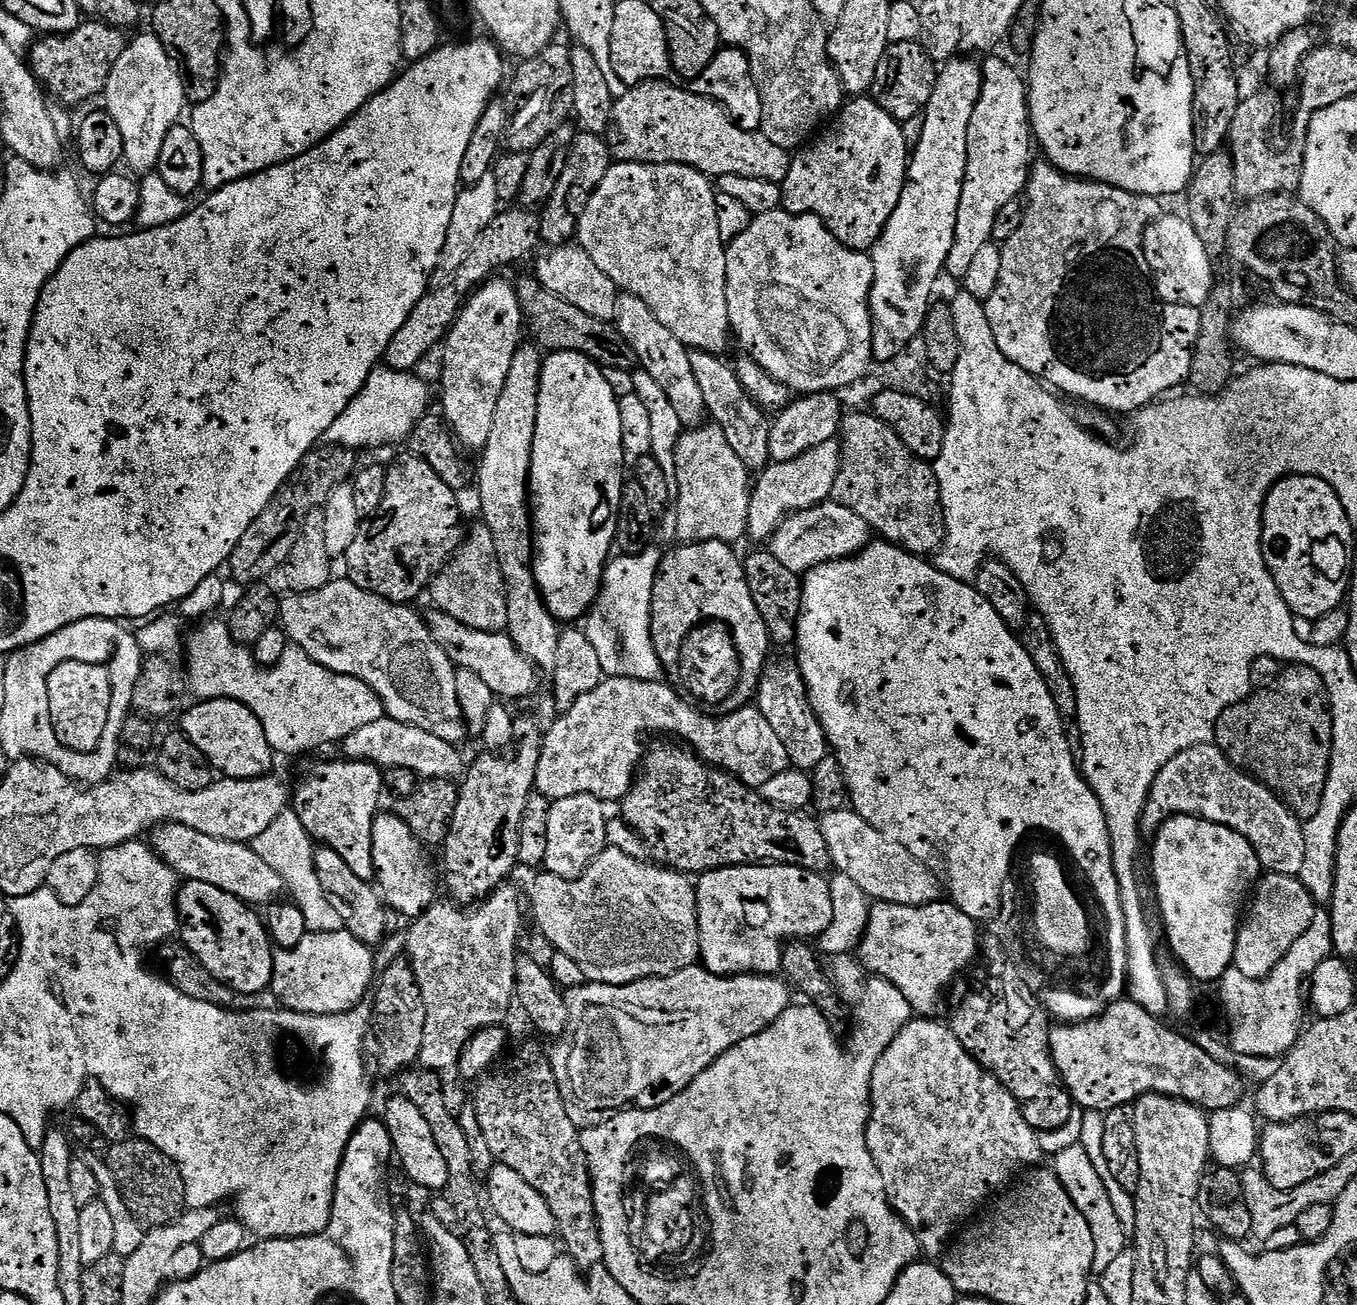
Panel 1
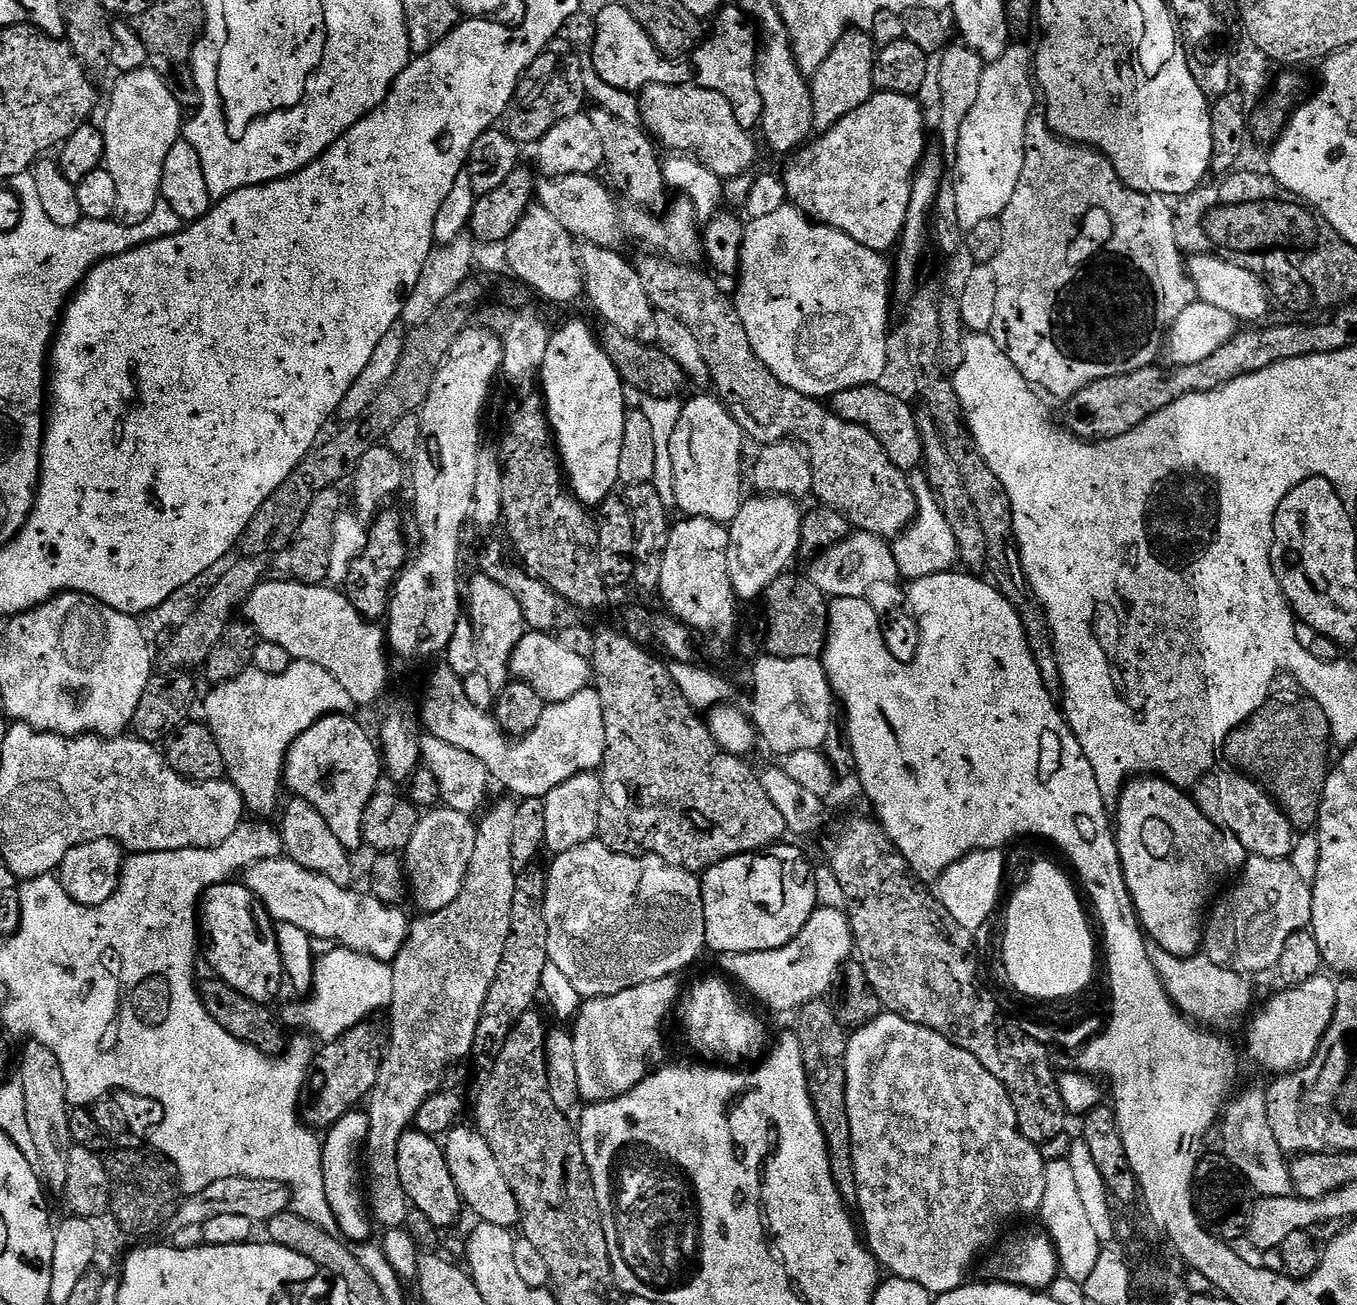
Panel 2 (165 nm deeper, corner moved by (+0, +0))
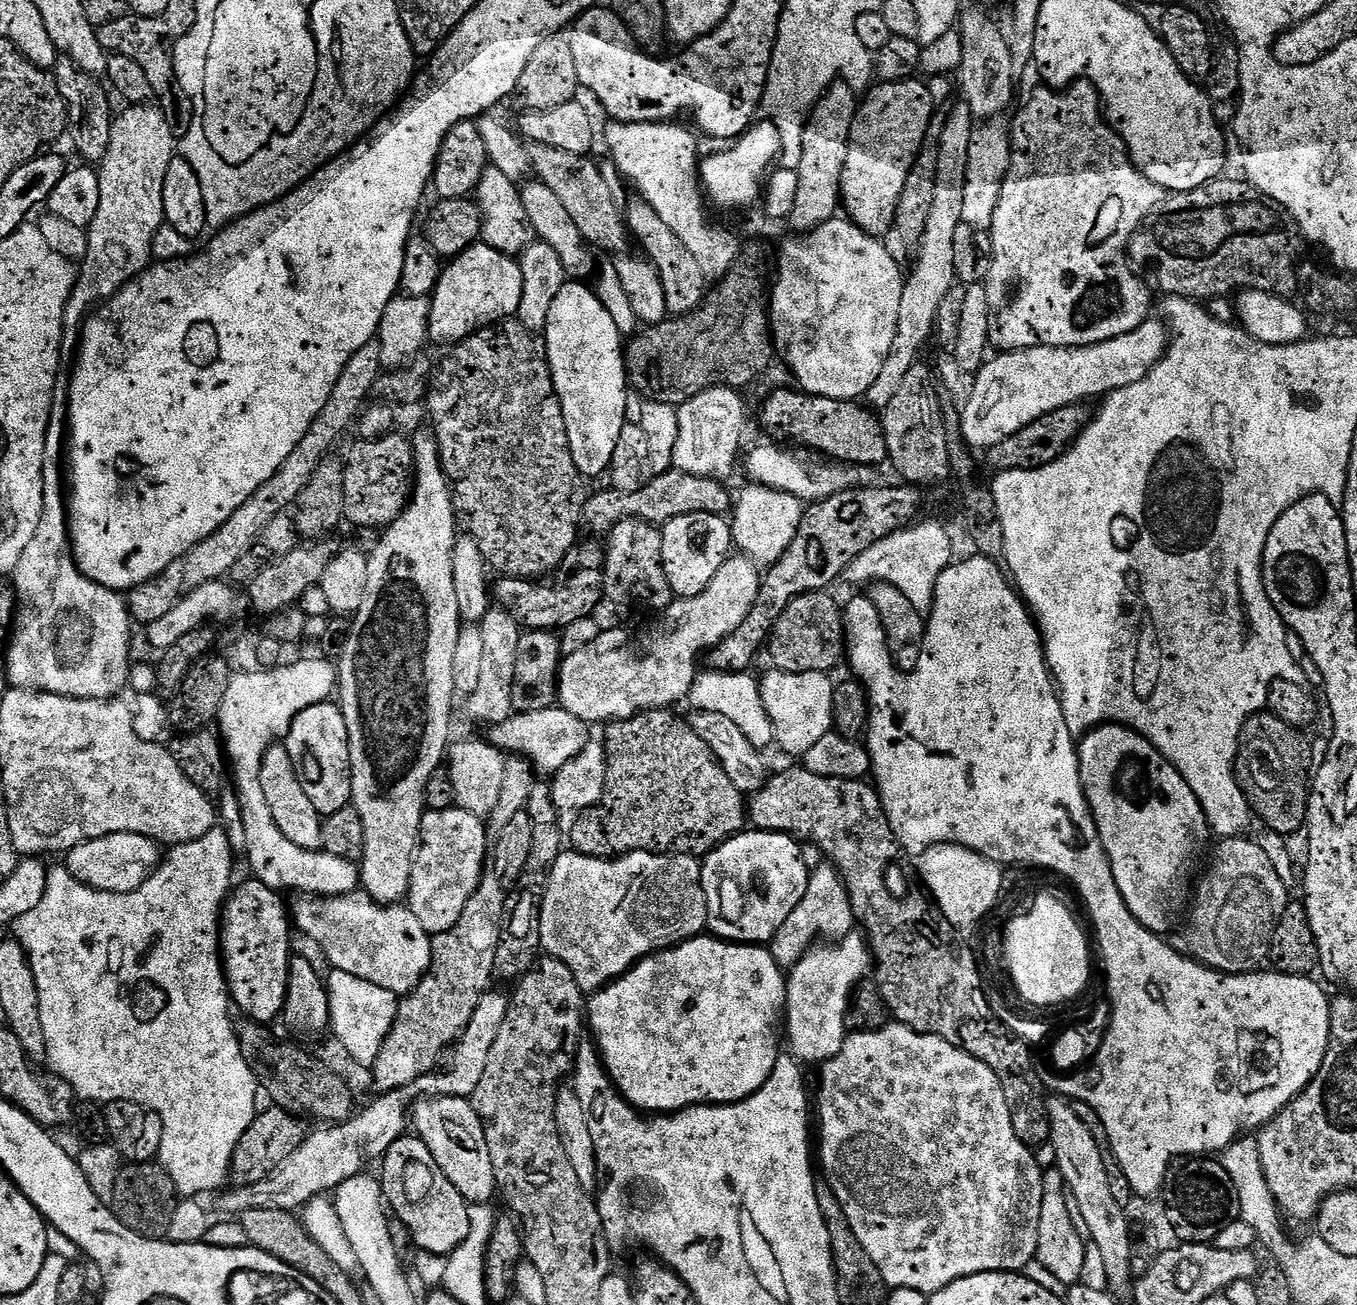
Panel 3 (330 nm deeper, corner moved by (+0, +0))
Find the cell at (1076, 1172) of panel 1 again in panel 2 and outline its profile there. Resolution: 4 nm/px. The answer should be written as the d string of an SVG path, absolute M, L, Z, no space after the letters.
M1068 1159L1047 1162L1044 1169L1046 1194L1038 1213L1039 1219L1044 1219L1043 1227L1056 1245L1063 1275L1084 1285L1098 1263L1102 1242L1090 1222L1090 1214L1086 1214L1086 1205L1082 1202L1082 1194L1078 1194L1078 1181Z

